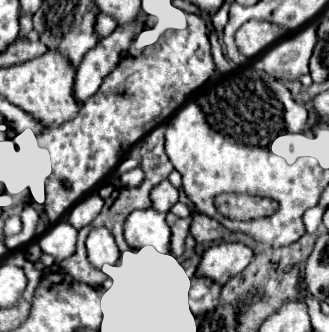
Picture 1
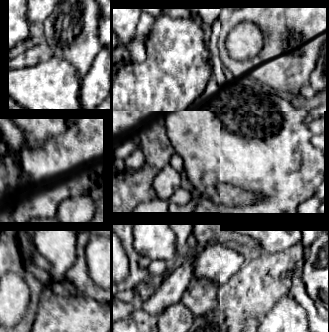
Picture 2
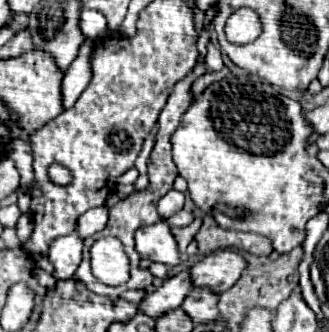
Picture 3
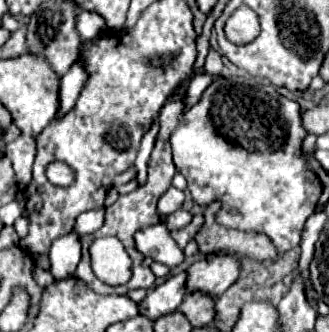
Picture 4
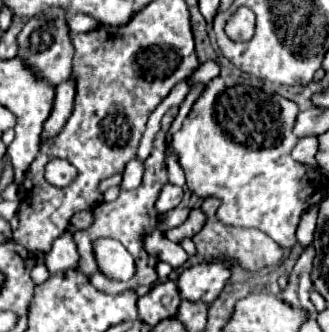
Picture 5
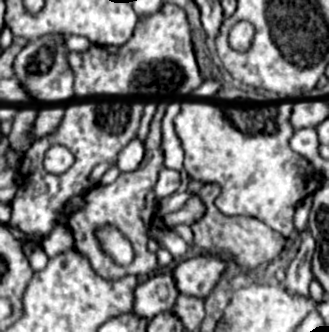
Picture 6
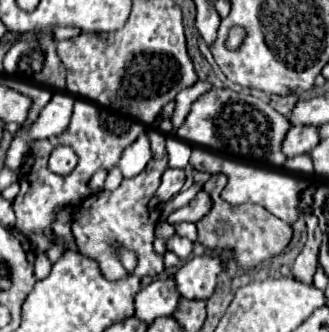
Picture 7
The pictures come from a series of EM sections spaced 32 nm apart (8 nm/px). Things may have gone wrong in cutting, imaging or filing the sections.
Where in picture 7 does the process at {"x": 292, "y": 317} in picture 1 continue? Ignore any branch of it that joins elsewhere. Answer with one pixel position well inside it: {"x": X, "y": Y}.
{"x": 305, "y": 266}

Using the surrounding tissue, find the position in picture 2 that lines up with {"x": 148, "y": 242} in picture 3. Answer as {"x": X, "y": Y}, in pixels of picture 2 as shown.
{"x": 147, "y": 237}

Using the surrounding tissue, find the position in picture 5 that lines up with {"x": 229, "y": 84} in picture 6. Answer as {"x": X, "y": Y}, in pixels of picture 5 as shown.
{"x": 228, "y": 70}

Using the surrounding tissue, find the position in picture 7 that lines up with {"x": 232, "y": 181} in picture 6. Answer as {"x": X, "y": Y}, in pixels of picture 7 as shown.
{"x": 239, "y": 173}

